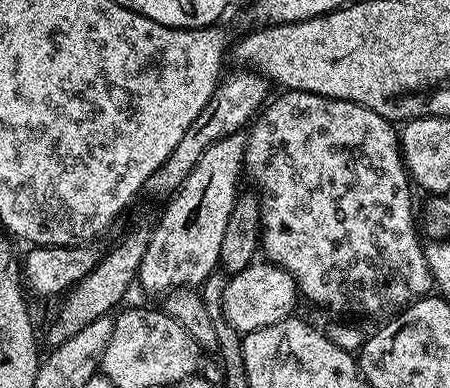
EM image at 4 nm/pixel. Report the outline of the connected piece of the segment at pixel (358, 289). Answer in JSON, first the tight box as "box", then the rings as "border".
{"box":[244,89,434,314],"border":[[[294,89],[281,91],[278,94],[277,98],[274,96],[261,109],[245,138],[244,172],[258,185],[256,188],[259,190],[261,198],[259,245],[264,256],[272,264],[279,265],[288,273],[293,274],[302,298],[307,297],[319,305],[329,305],[329,309],[333,313],[386,312],[385,314],[388,314],[390,311],[400,311],[406,305],[416,301],[418,297],[428,294],[434,288],[433,276],[425,258],[425,245],[417,238],[417,231],[413,227],[413,197],[409,194],[411,178],[401,156],[399,133],[394,122],[354,101],[331,99],[323,95],[295,91]]]}

